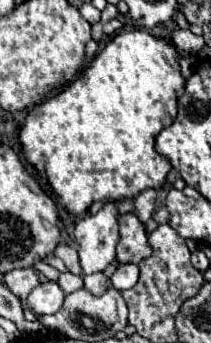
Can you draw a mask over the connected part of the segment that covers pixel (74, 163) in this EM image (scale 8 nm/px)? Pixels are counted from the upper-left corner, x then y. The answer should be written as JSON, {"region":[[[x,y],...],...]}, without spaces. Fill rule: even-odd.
{"region":[[[145,30],[121,32],[121,34],[117,34],[117,36],[95,56],[95,60],[91,62],[87,70],[85,70],[75,82],[71,82],[71,84],[69,84],[63,92],[59,92],[57,96],[53,96],[53,98],[49,98],[47,102],[43,102],[43,104],[39,104],[39,106],[33,108],[33,112],[27,116],[27,120],[25,120],[25,124],[23,124],[21,132],[19,132],[19,140],[21,140],[21,144],[23,144],[25,158],[36,168],[40,176],[45,175],[47,172],[47,180],[49,180],[49,184],[53,186],[53,190],[57,192],[59,202],[61,202],[71,214],[79,214],[79,216],[87,214],[91,202],[97,202],[97,200],[107,202],[107,200],[119,200],[119,198],[135,198],[141,190],[147,190],[147,188],[159,190],[159,188],[163,186],[163,182],[165,182],[167,172],[171,170],[171,164],[169,164],[169,160],[167,160],[165,156],[161,156],[161,154],[155,152],[155,138],[157,138],[157,134],[163,130],[165,120],[167,120],[169,116],[171,116],[171,118],[177,116],[177,98],[179,98],[177,94],[179,94],[183,88],[185,88],[185,78],[181,76],[179,54],[177,54],[175,46],[171,46],[171,44],[169,44],[167,40],[163,40],[163,38],[151,36],[151,34],[145,32]]]}

